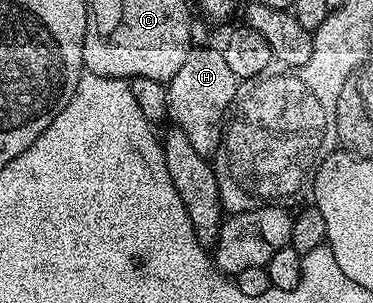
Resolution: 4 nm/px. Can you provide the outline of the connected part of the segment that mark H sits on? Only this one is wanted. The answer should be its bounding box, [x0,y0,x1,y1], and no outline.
[166,48,238,158]

